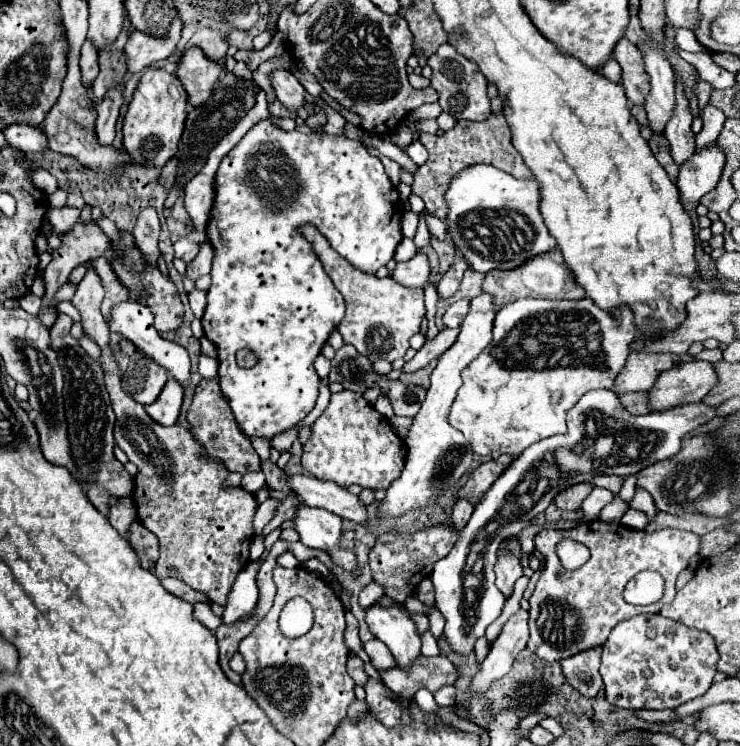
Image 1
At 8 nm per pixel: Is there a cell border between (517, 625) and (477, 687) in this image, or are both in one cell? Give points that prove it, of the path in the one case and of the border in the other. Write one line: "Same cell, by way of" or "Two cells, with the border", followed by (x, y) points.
Same cell, by way of (496, 656)

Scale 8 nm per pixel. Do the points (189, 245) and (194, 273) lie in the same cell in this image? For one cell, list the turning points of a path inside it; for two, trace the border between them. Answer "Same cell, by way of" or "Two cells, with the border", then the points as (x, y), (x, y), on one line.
Two cells, with the border (187, 264), (193, 261), (193, 259), (197, 258), (197, 255), (200, 251), (201, 243), (203, 242)

